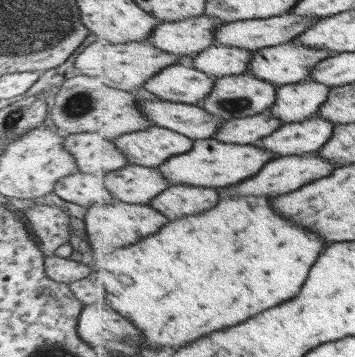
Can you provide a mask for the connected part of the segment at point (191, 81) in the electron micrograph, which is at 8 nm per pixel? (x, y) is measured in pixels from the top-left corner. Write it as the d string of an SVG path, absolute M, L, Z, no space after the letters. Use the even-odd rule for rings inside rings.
M182 63L164 68L148 81L148 91L166 101L198 103L215 91L217 80L192 64Z

